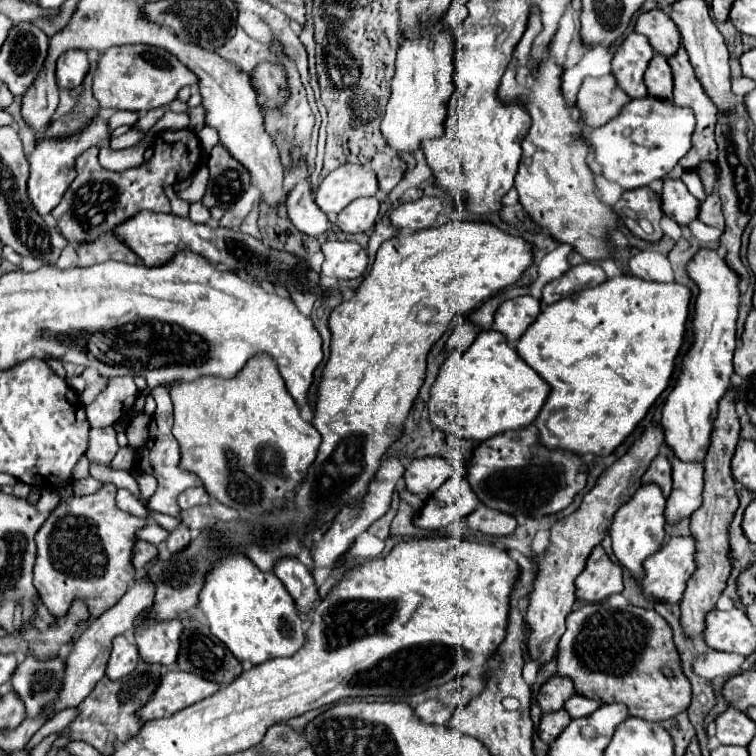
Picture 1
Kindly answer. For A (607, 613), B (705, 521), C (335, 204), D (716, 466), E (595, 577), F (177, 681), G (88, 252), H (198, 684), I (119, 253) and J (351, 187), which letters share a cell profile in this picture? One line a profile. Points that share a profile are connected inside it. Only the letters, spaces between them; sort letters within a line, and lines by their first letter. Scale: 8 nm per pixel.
A
B D
C J
E
F H
G I

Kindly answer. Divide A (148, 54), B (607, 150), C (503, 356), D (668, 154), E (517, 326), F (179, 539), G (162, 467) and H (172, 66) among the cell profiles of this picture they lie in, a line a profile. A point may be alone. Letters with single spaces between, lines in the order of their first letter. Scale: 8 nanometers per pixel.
A H
B D
C
E
F
G

